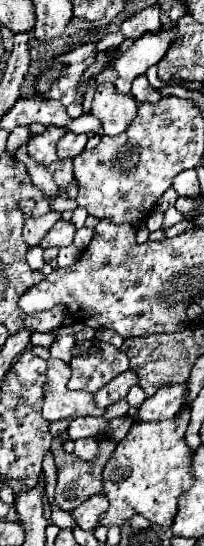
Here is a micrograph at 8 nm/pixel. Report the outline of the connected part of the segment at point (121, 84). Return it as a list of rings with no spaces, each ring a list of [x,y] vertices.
[[[162,28],[158,34],[144,34],[142,38],[134,40],[132,48],[126,52],[118,52],[110,60],[110,68],[118,72],[118,80],[114,82],[118,92],[130,92],[130,84],[136,76],[144,74],[150,66],[158,64],[166,54],[168,46],[174,40],[174,28]]]

